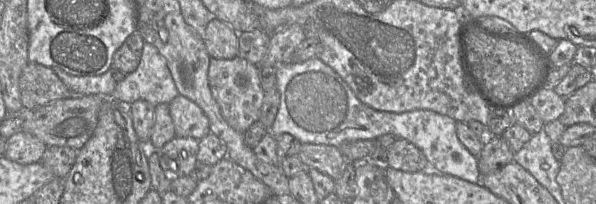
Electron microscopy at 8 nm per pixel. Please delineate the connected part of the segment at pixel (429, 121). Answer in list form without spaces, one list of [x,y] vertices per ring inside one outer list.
[[[319,57],[279,65],[276,88],[280,92],[281,102],[270,129],[275,137],[289,133],[302,144],[340,147],[346,141],[377,139],[391,133],[413,143],[424,153],[429,162],[428,171],[448,174],[474,184],[481,182],[478,158],[460,142],[456,134],[456,121],[449,116],[432,110],[403,113],[375,110],[359,100],[349,85]]]

